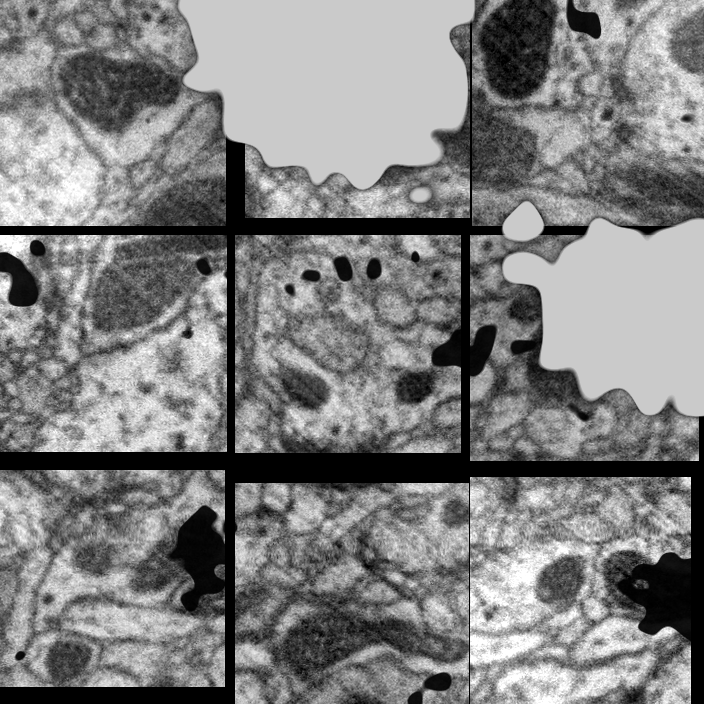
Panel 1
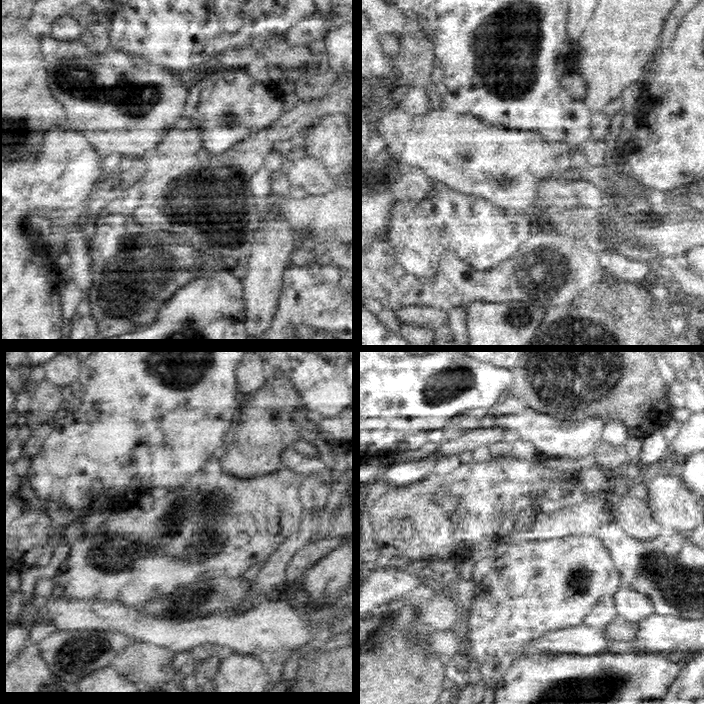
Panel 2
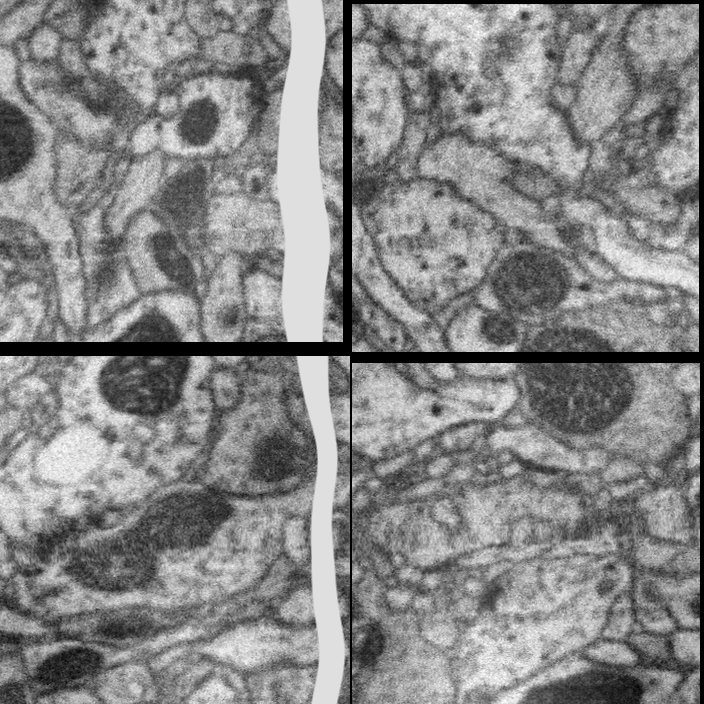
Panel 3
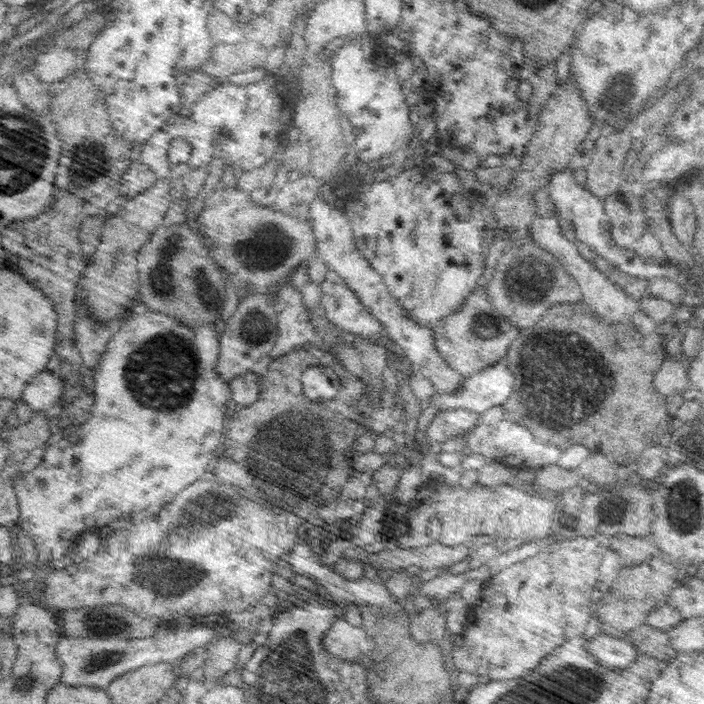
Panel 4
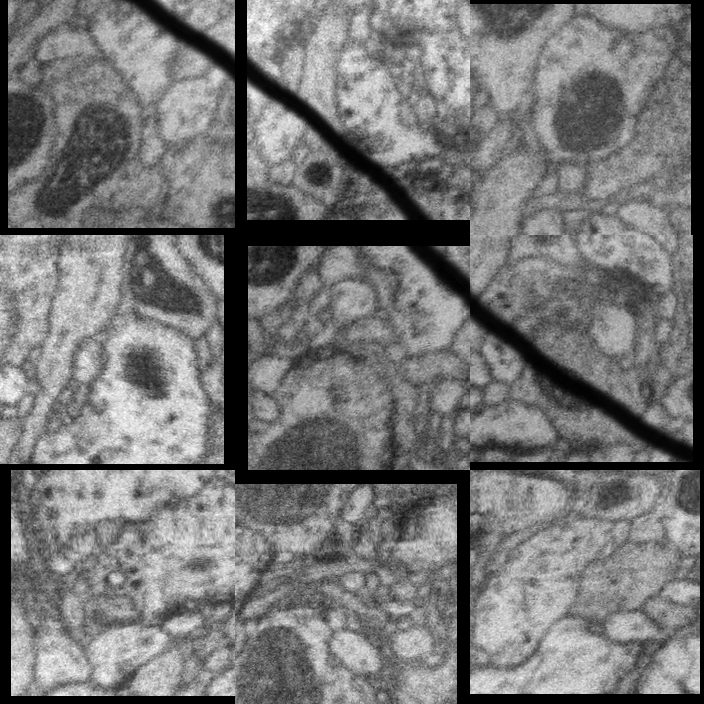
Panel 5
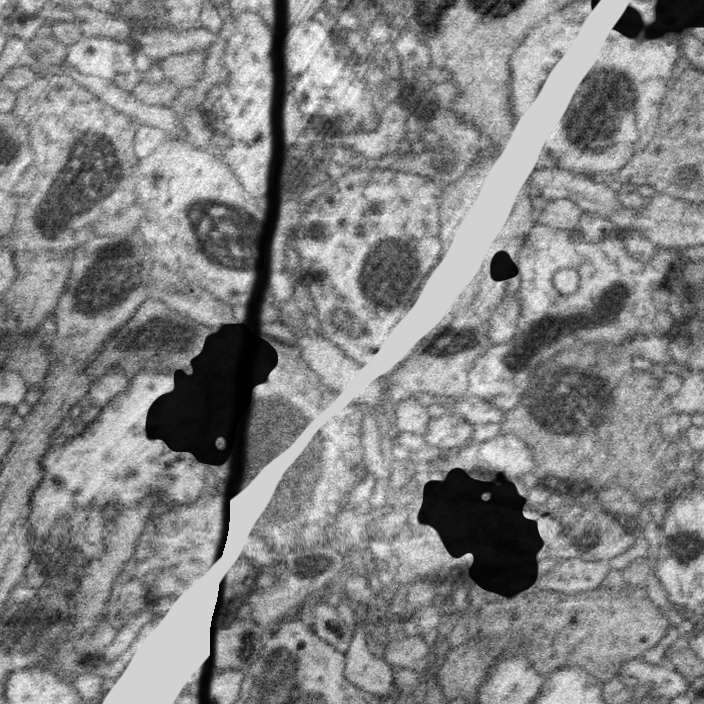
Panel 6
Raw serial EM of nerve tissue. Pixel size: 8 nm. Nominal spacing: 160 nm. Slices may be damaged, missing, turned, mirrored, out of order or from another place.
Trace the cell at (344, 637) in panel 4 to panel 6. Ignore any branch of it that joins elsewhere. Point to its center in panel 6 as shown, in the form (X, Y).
(368, 673)

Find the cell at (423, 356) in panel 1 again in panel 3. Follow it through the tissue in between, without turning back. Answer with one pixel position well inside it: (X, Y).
(384, 414)

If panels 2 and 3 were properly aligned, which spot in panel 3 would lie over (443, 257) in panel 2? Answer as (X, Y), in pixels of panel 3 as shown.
(431, 267)

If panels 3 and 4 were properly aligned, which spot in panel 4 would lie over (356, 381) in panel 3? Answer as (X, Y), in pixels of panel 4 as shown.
(350, 371)

